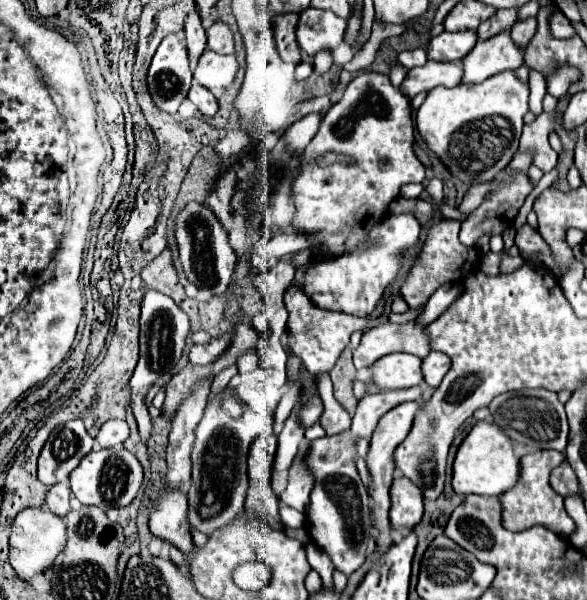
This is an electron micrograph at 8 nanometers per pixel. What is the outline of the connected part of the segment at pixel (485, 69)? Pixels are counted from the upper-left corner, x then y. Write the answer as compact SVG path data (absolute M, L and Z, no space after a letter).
M506 30L490 40L480 40L470 54L462 58L464 76L460 84L484 82L498 72L516 70L520 64L524 64L524 50L512 42L510 32Z

